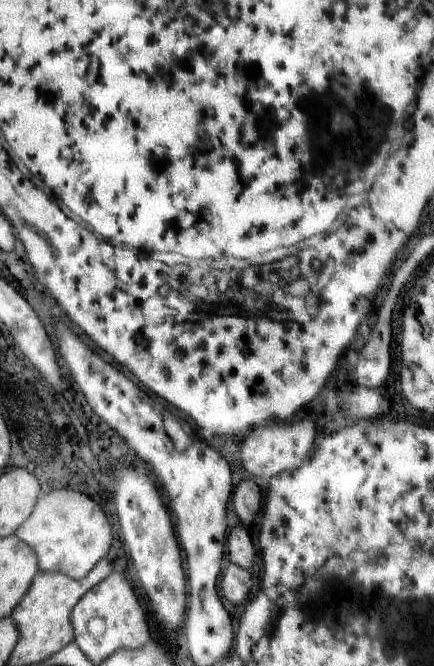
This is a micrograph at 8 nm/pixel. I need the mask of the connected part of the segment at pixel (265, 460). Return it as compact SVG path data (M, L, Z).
M294 422L294 424L282 424L282 426L274 426L274 428L266 428L258 434L250 434L242 448L240 448L240 458L242 458L242 466L258 476L274 476L280 472L288 472L288 470L296 470L304 464L304 460L310 456L312 444L314 444L314 424L312 422Z

